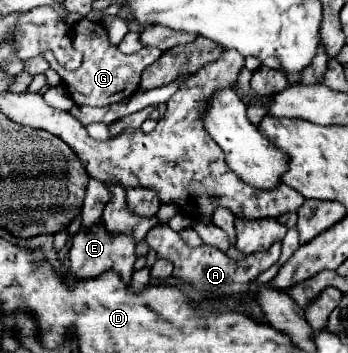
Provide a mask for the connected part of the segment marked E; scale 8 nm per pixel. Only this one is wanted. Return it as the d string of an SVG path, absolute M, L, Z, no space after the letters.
M96 222L96 226L80 228L72 236L72 248L70 248L70 274L74 278L94 278L102 274L102 270L116 270L124 278L124 282L130 282L130 276L134 272L136 262L136 240L130 234L112 234L106 230L104 222Z

